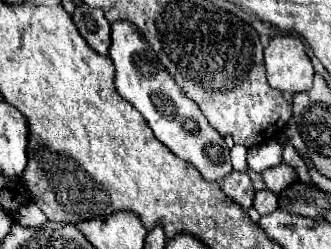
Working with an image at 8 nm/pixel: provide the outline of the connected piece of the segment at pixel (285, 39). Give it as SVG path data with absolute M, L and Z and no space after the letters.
M278 34L264 50L268 84L280 92L312 88L314 68L298 34Z

